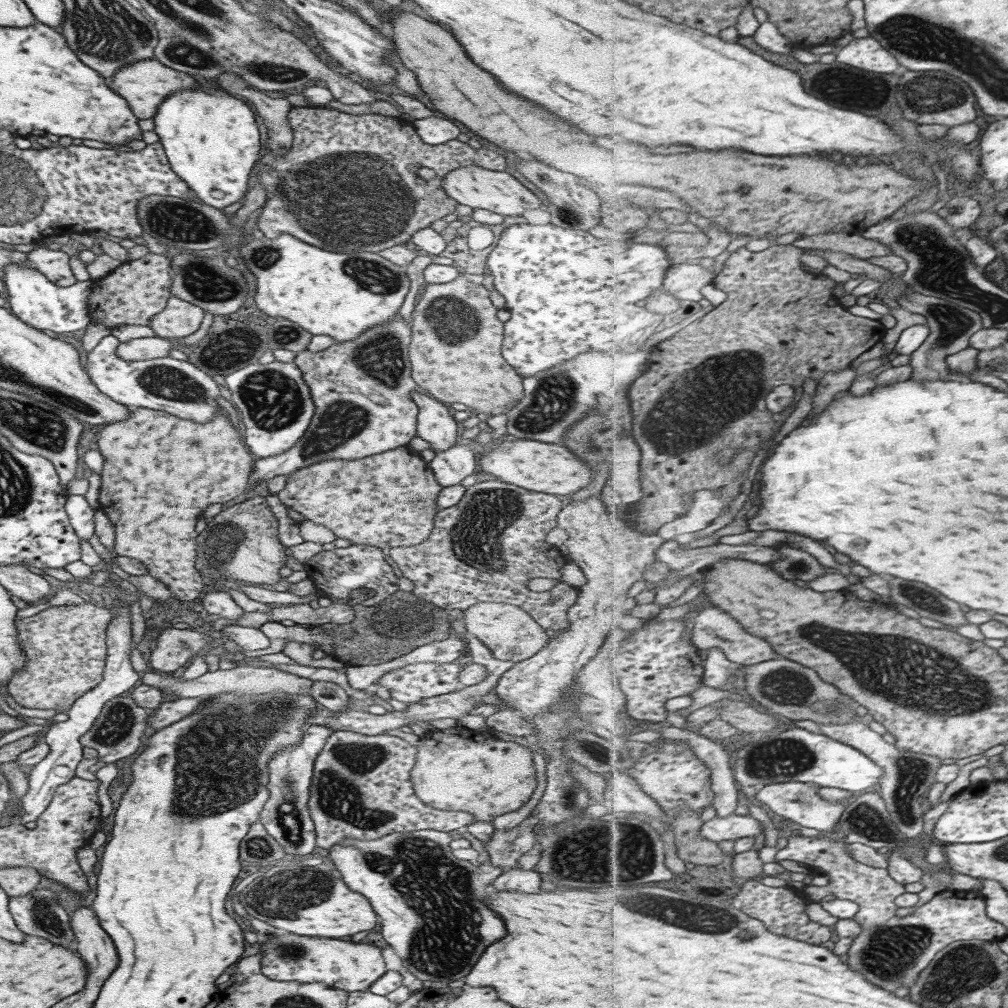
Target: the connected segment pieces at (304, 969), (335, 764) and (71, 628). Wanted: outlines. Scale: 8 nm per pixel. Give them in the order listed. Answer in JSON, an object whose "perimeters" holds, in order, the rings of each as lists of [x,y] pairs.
{"perimeters":[[[[277,930],[273,935],[260,938],[256,945],[256,952],[261,955],[260,971],[265,978],[274,981],[300,983],[318,982],[323,985],[336,987],[347,992],[367,991],[370,984],[381,976],[386,970],[379,947],[367,946],[367,944],[351,944],[341,942],[339,938],[317,938],[313,936],[301,936],[291,934],[283,930]]],[[[333,730],[317,753],[312,768],[309,798],[306,805],[314,826],[314,843],[325,852],[344,838],[373,840],[395,832],[439,831],[449,832],[472,822],[472,816],[463,811],[442,811],[421,802],[409,780],[416,761],[416,748],[403,739],[387,735],[365,735],[345,730]]],[[[93,604],[51,606],[35,616],[15,621],[17,643],[25,655],[24,667],[6,683],[6,691],[15,704],[28,709],[65,713],[85,692],[102,679],[107,656],[105,629],[112,616],[107,610],[95,610]]]]}

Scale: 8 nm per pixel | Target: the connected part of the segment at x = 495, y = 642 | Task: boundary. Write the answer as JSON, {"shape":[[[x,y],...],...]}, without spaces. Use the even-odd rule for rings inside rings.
{"shape":[[[477,602],[463,611],[461,621],[466,631],[477,638],[495,660],[525,661],[534,656],[549,640],[545,629],[538,626],[521,608],[497,602]]]}

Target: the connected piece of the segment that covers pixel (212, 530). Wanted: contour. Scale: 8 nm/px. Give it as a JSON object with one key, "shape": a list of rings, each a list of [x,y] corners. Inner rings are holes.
{"shape":[[[255,495],[221,510],[206,528],[197,533],[196,569],[204,582],[204,592],[214,591],[214,583],[245,582],[248,586],[281,587],[279,568],[285,564],[285,546],[277,536],[277,521],[264,499]]]}

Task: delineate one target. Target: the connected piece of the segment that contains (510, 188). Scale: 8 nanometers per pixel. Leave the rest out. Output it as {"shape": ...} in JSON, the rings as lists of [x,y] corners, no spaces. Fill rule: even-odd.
{"shape":[[[463,166],[443,176],[441,186],[444,192],[458,204],[472,209],[483,209],[505,216],[521,216],[524,210],[538,208],[540,201],[533,192],[522,186],[505,171],[483,170],[477,166]]]}

